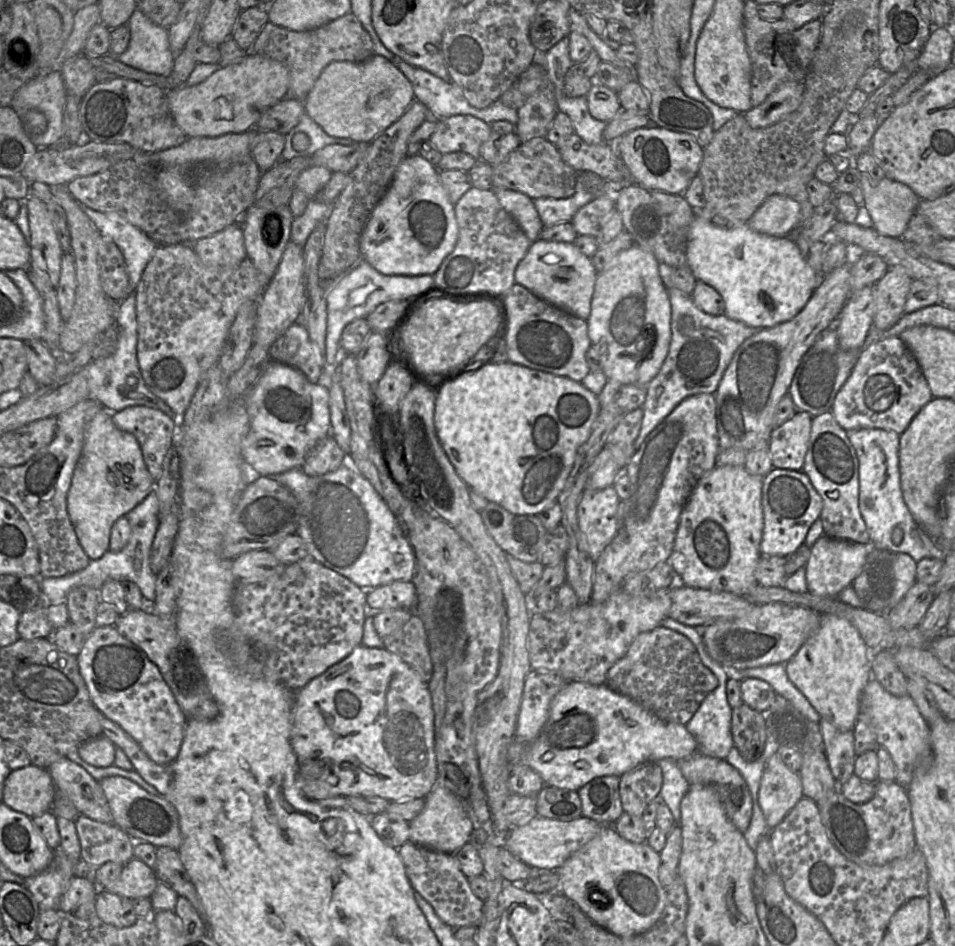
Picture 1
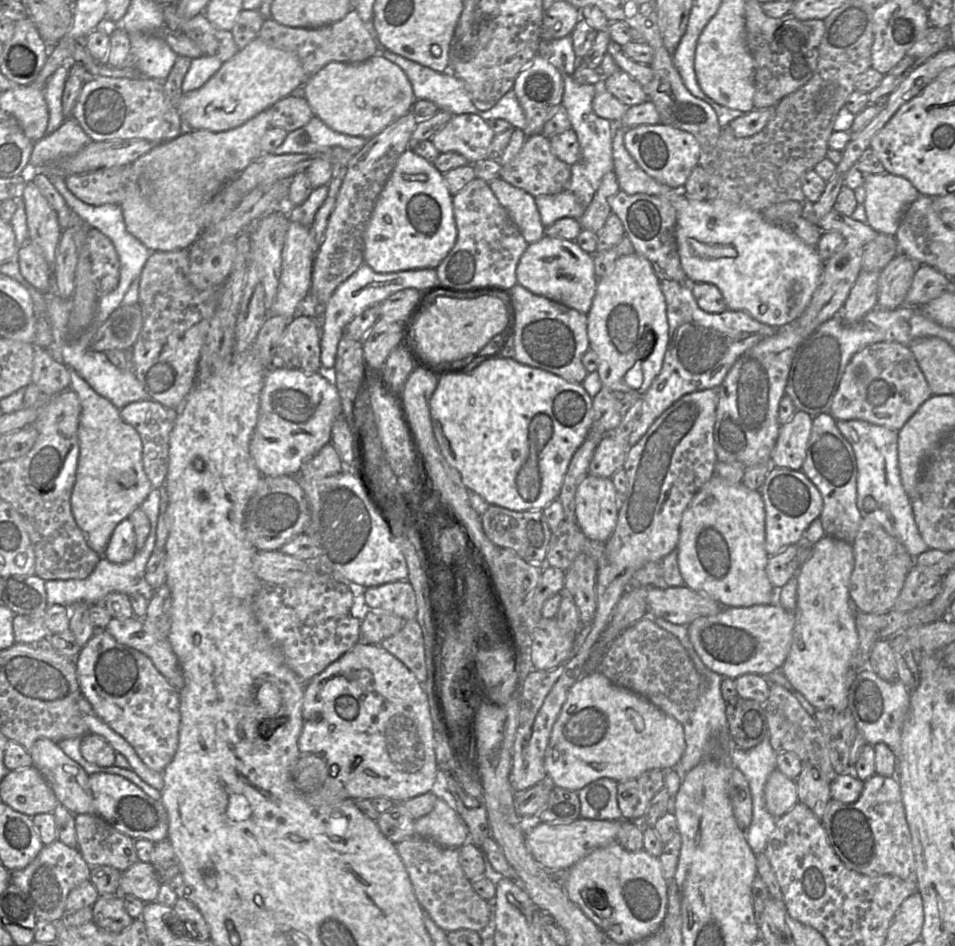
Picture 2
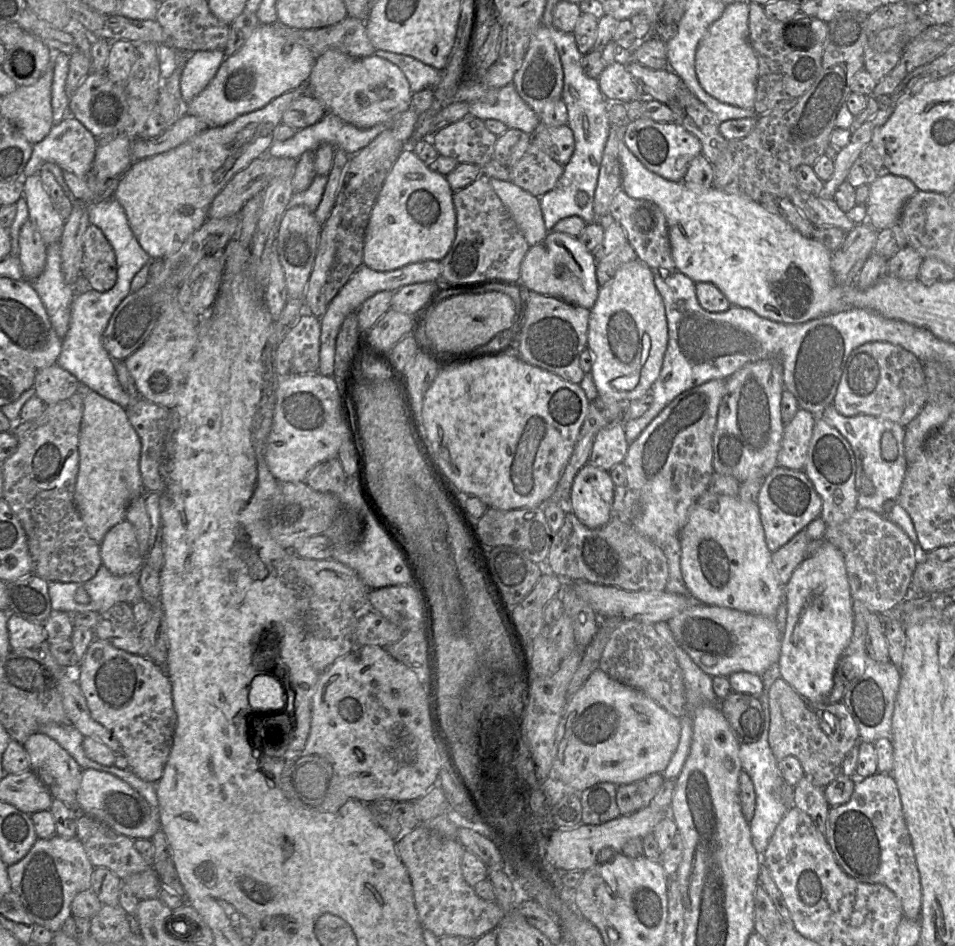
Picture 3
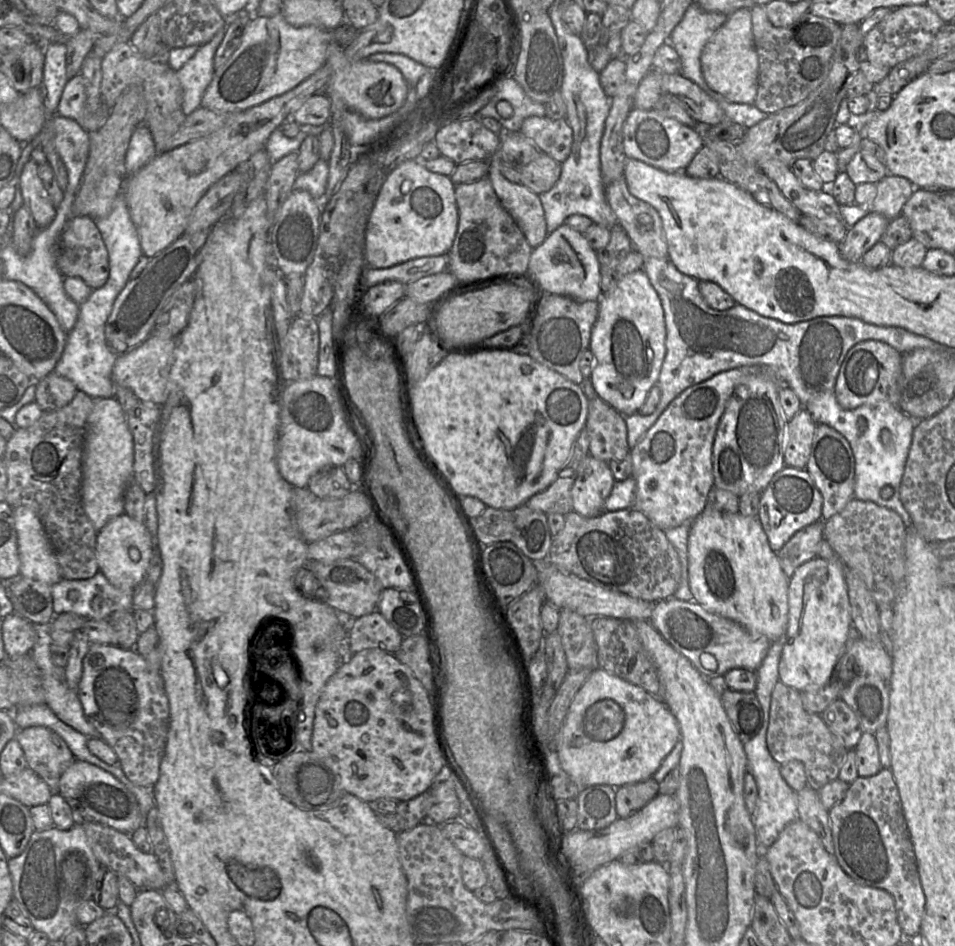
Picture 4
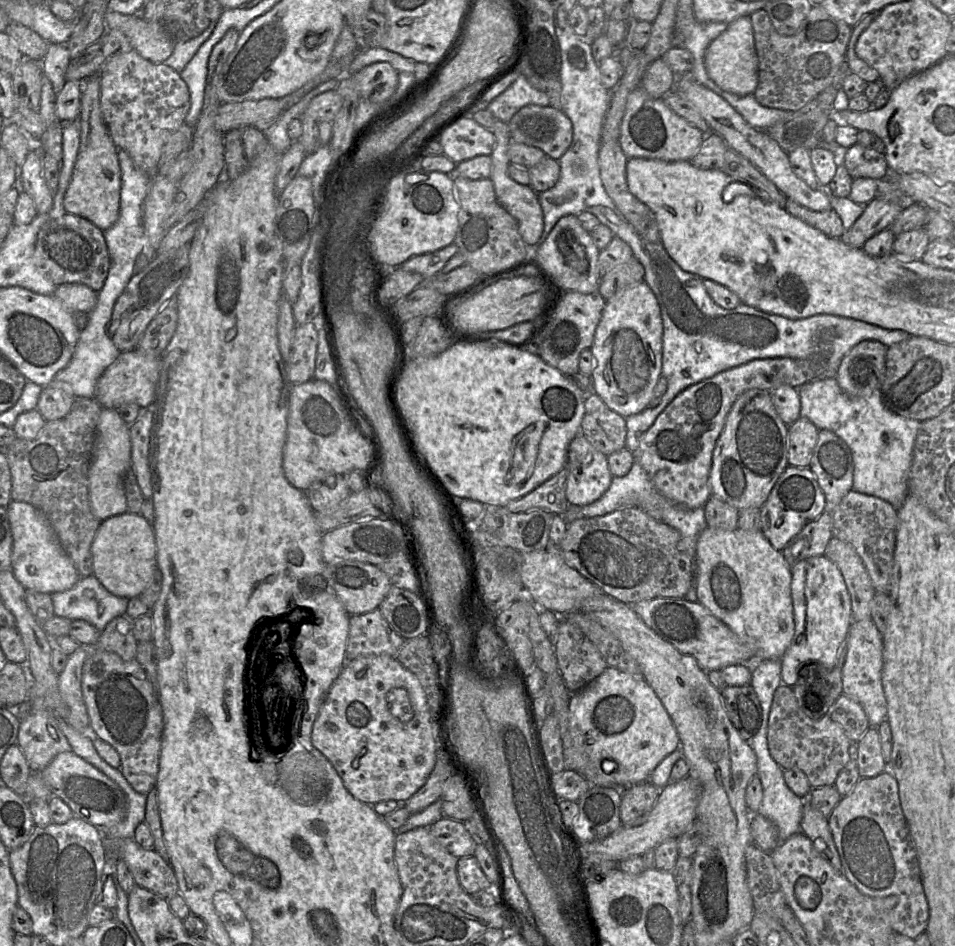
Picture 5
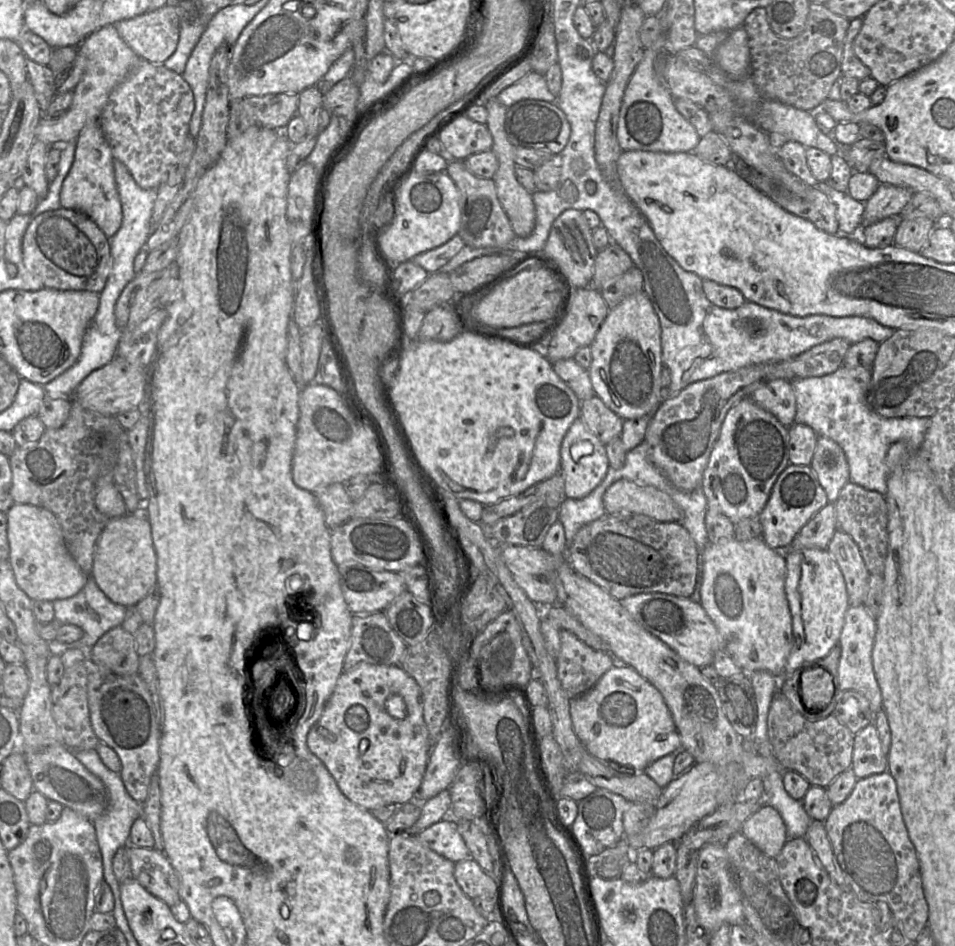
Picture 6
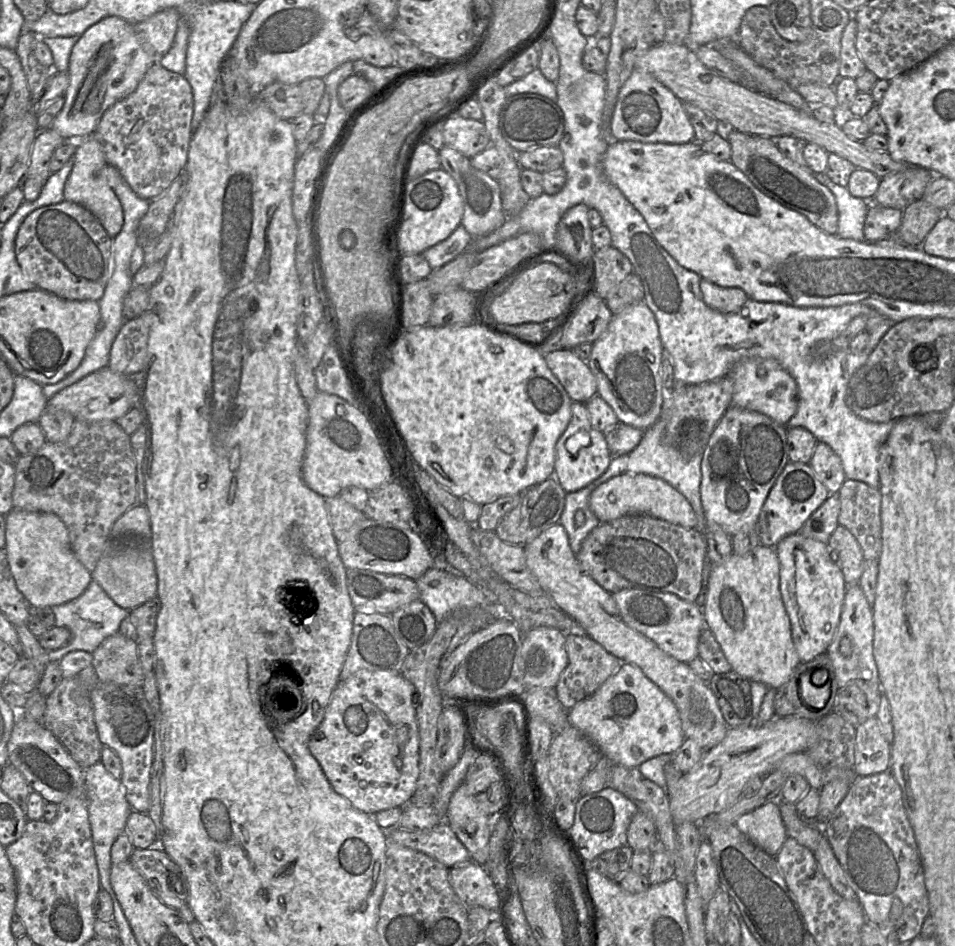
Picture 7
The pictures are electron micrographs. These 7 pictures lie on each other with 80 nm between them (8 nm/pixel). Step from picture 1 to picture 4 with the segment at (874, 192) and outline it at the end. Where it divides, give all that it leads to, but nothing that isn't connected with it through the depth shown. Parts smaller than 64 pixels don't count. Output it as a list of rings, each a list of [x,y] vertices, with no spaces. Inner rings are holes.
[[[888,174],[877,183],[877,194],[870,210],[891,221],[901,215],[902,208],[914,189],[914,185],[908,179]]]

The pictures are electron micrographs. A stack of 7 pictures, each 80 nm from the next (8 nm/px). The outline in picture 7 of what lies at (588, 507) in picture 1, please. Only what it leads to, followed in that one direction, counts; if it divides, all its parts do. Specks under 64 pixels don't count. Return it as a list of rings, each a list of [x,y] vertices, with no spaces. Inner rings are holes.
[[[573,402],[570,422],[555,447],[554,477],[566,493],[589,485],[608,468],[612,454],[608,449],[604,433],[592,427],[586,403]]]

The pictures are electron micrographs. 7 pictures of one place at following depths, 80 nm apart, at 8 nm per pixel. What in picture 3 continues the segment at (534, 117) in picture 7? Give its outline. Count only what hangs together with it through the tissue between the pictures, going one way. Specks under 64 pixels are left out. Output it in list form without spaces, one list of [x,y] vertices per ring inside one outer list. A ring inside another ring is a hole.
[[[540,124],[532,134],[532,138],[552,159],[561,165],[566,165],[574,153],[574,135],[567,124],[557,127]]]

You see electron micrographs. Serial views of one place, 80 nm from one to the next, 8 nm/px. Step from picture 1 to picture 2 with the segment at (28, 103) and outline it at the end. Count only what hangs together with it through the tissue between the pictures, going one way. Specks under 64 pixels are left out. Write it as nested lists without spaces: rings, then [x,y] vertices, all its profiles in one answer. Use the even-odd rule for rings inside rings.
[[[70,63],[58,67],[45,85],[44,97],[49,111],[46,135],[57,130],[66,119],[62,108],[62,94],[69,74]]]

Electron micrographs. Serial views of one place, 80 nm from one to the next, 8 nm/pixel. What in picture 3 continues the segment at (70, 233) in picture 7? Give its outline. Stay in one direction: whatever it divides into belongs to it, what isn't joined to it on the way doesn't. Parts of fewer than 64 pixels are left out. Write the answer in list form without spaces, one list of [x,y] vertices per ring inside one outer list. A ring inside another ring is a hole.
[[[89,224],[83,236],[81,276],[99,292],[111,289],[117,280],[114,250],[102,231]]]

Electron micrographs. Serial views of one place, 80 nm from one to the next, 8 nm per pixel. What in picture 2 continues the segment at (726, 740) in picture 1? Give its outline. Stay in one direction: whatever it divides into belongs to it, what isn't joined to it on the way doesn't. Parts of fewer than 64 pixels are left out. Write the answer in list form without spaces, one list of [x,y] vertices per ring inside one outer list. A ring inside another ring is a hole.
[[[662,618],[653,619],[657,626],[670,632],[680,641],[681,645],[685,648],[687,654],[691,658],[696,670],[700,674],[702,674],[708,682],[708,688],[699,697],[689,719],[684,724],[682,724],[685,733],[686,748],[680,761],[674,769],[680,776],[684,776],[704,759],[704,757],[708,753],[708,743],[713,737],[728,734],[729,725],[726,717],[727,702],[723,699],[721,694],[721,682],[726,677],[723,677],[722,675],[711,671],[704,665],[690,642],[687,626],[673,624]]]

